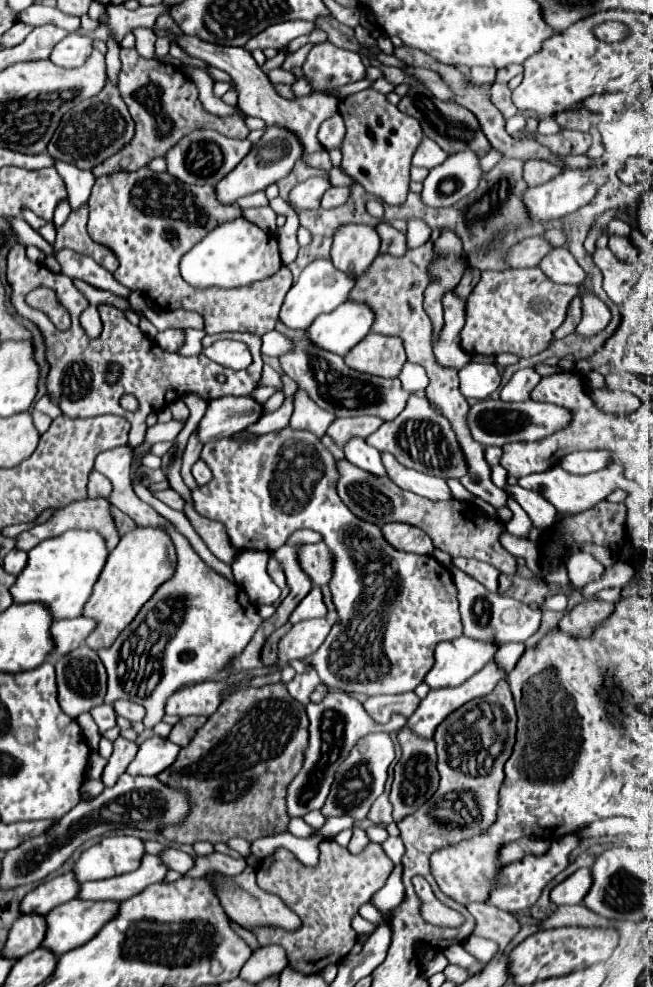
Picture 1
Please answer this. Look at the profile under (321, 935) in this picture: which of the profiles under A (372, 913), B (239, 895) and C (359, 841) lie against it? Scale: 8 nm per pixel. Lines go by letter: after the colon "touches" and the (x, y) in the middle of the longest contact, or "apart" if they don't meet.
A: touches (361, 905)
B: touches (283, 902)
C: touches (357, 853)

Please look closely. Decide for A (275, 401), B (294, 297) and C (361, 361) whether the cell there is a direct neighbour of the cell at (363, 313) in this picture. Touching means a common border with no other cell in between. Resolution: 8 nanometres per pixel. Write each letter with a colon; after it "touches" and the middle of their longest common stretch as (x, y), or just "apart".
A: apart
B: touches (327, 312)
C: touches (358, 343)

